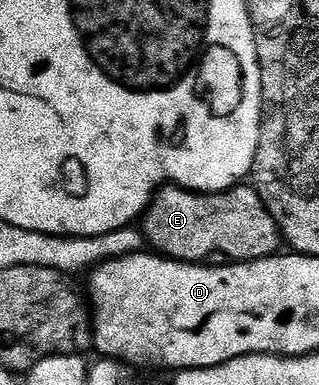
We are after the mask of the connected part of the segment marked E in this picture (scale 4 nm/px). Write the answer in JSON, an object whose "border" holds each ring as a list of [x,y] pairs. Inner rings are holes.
{"border":[[[251,184],[233,186],[219,194],[198,194],[195,190],[184,190],[180,186],[165,185],[152,195],[147,210],[142,215],[144,241],[155,253],[173,258],[176,262],[203,263],[212,260],[215,254],[225,254],[232,262],[253,262],[271,258],[282,246],[280,225],[270,216],[266,204],[262,204],[260,193]]]}

